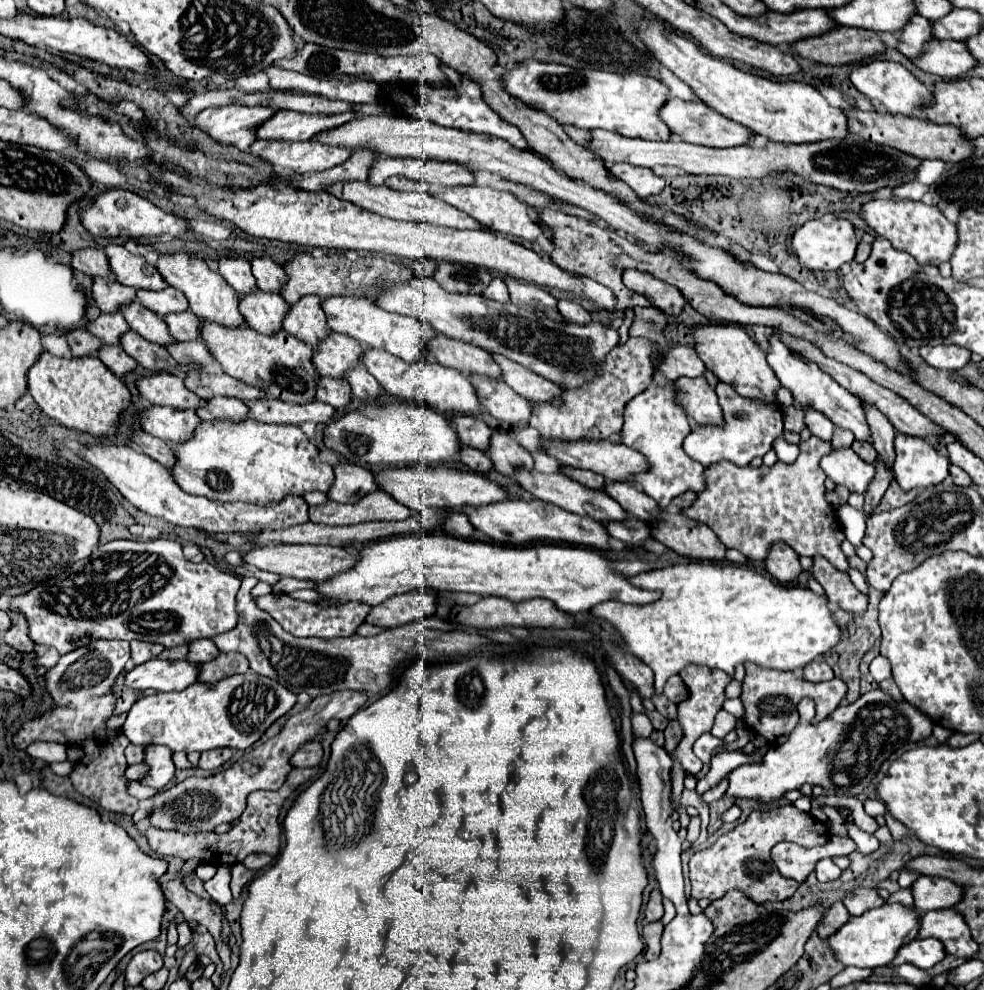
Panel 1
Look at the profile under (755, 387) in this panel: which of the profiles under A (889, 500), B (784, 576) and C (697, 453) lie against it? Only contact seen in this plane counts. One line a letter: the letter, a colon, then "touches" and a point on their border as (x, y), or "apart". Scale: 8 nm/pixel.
A: apart
B: apart
C: touches (745, 396)

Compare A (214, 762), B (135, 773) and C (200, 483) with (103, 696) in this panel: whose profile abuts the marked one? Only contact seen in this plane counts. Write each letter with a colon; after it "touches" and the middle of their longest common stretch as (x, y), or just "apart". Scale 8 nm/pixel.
A: apart
B: touches (125, 775)
C: apart

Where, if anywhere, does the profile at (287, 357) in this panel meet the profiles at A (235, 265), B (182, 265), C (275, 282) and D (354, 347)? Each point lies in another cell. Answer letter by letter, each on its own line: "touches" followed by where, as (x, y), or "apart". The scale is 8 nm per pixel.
A: apart
B: touches (222, 324)
C: apart
D: touches (314, 364)

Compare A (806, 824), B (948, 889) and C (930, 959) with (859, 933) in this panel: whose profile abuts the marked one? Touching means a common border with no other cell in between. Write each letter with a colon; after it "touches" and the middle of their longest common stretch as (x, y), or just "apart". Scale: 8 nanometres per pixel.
A: apart
B: touches (917, 909)
C: touches (901, 947)

